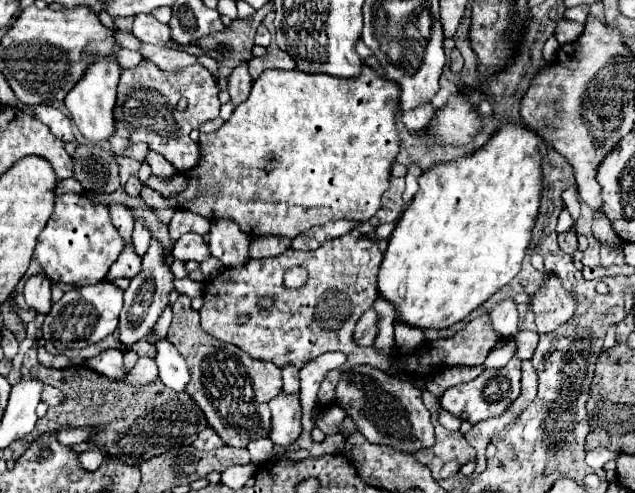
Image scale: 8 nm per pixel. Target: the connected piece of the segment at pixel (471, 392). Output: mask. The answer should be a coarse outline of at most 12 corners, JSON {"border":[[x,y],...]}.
{"border":[[521,360],[445,390],[441,406],[471,424],[521,394]]}

